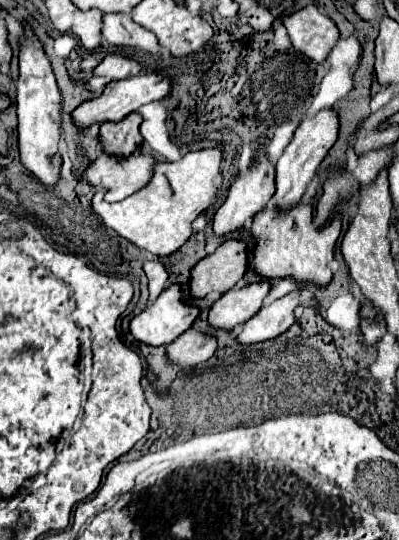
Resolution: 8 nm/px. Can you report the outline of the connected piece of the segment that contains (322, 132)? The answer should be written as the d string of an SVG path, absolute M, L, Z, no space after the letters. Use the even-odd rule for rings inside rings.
M321 109L317 115L301 121L291 143L285 147L285 151L275 167L275 195L271 197L271 205L275 205L275 209L287 211L289 207L295 207L301 201L307 185L315 177L319 163L323 161L327 151L333 147L333 143L337 139L337 131L339 131L339 121L331 109Z

